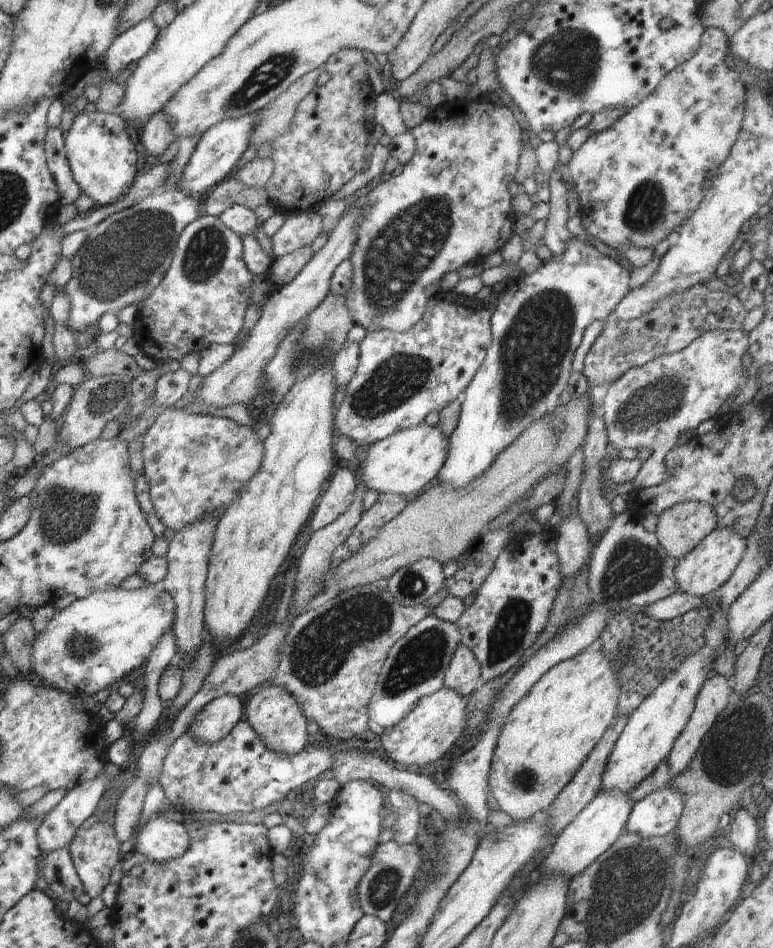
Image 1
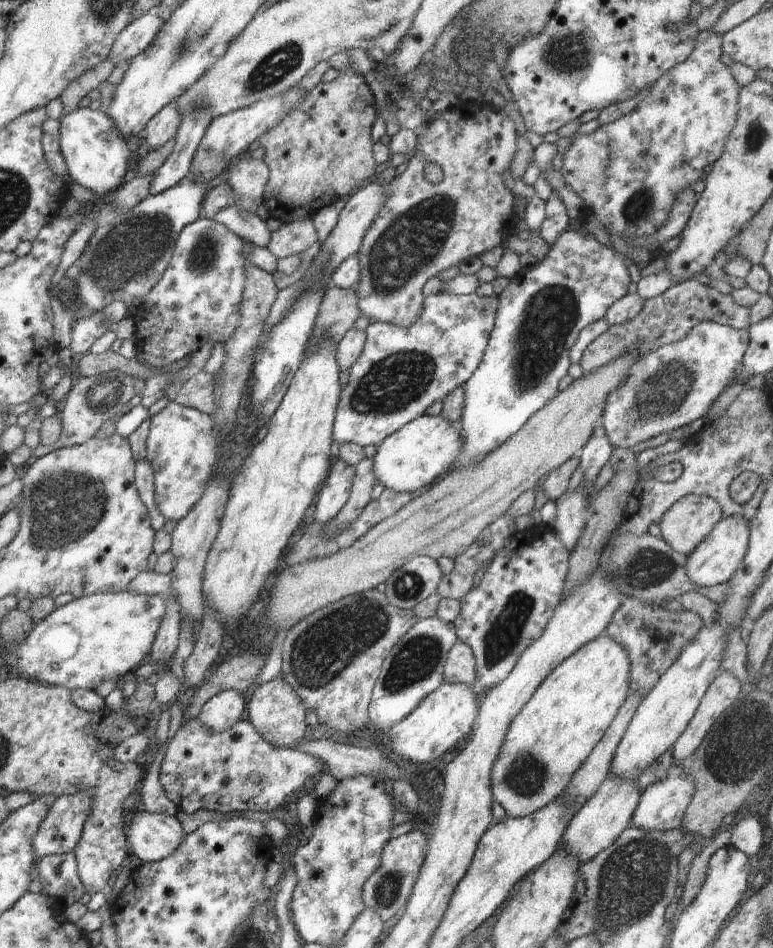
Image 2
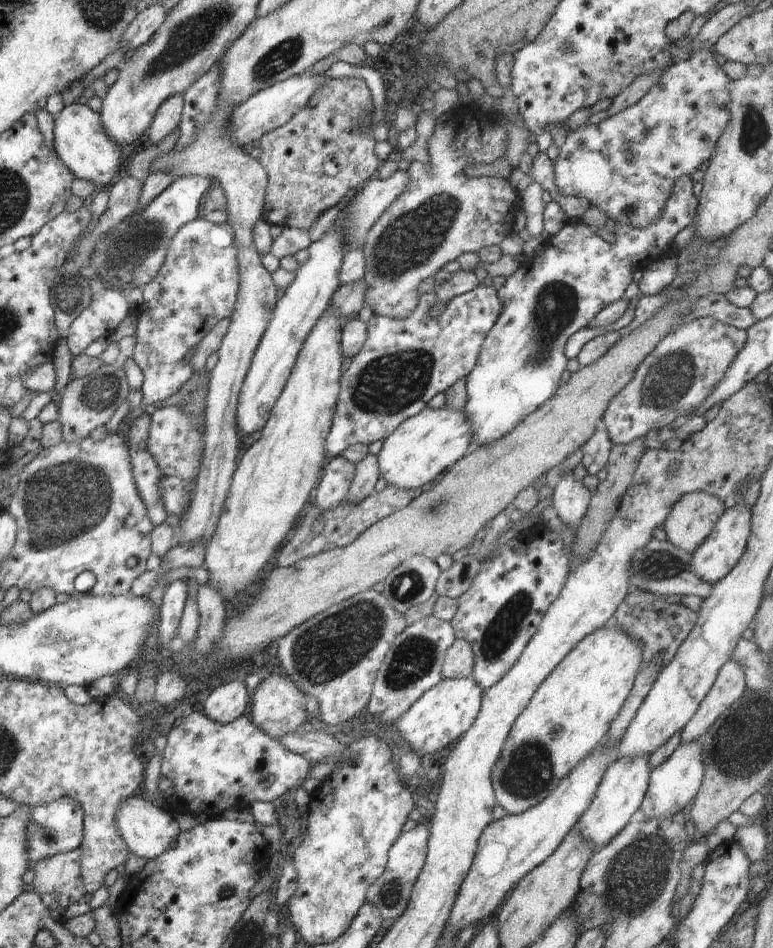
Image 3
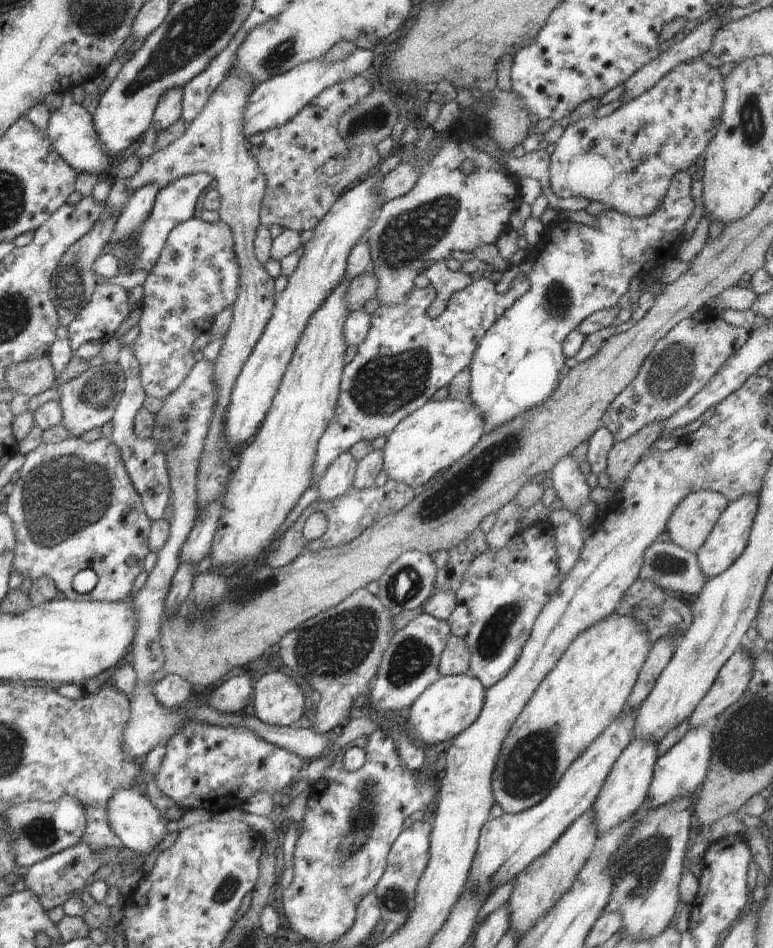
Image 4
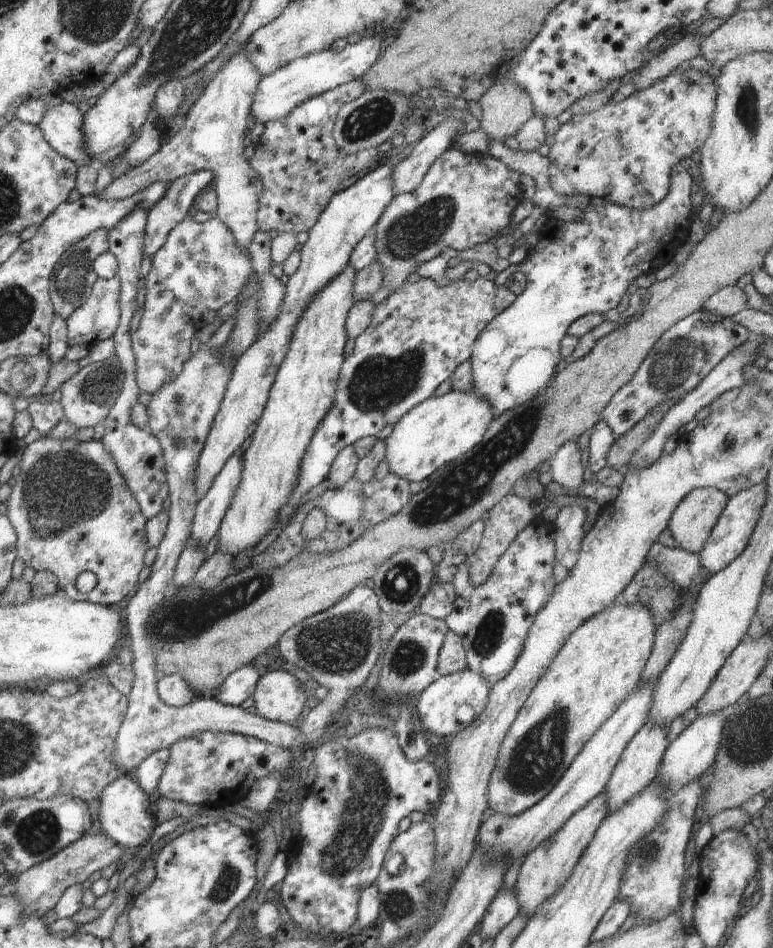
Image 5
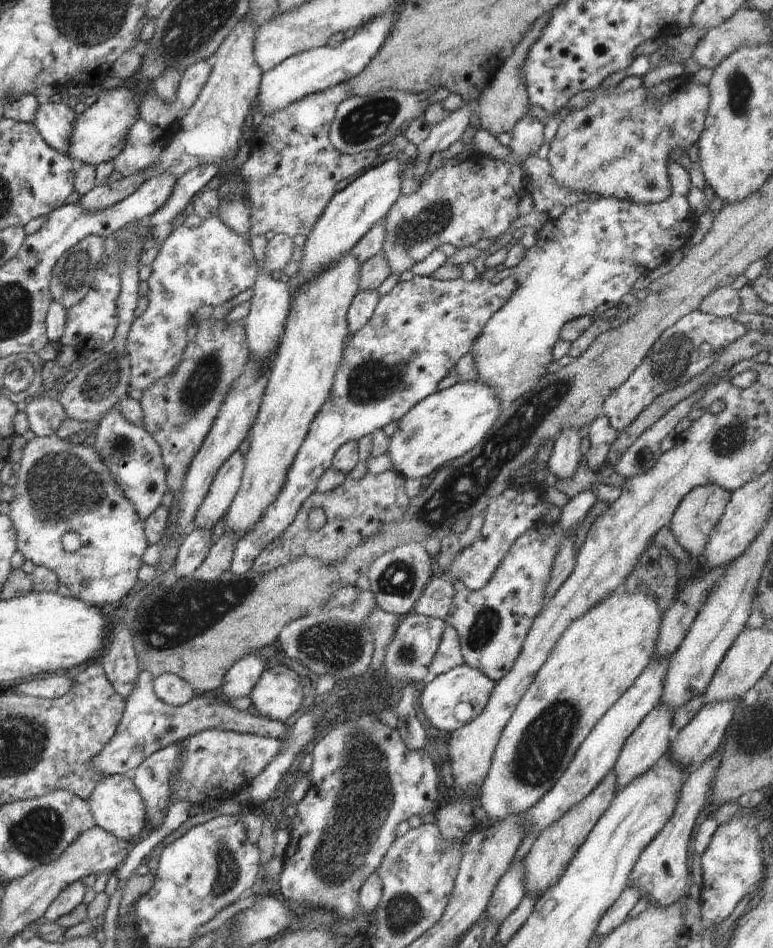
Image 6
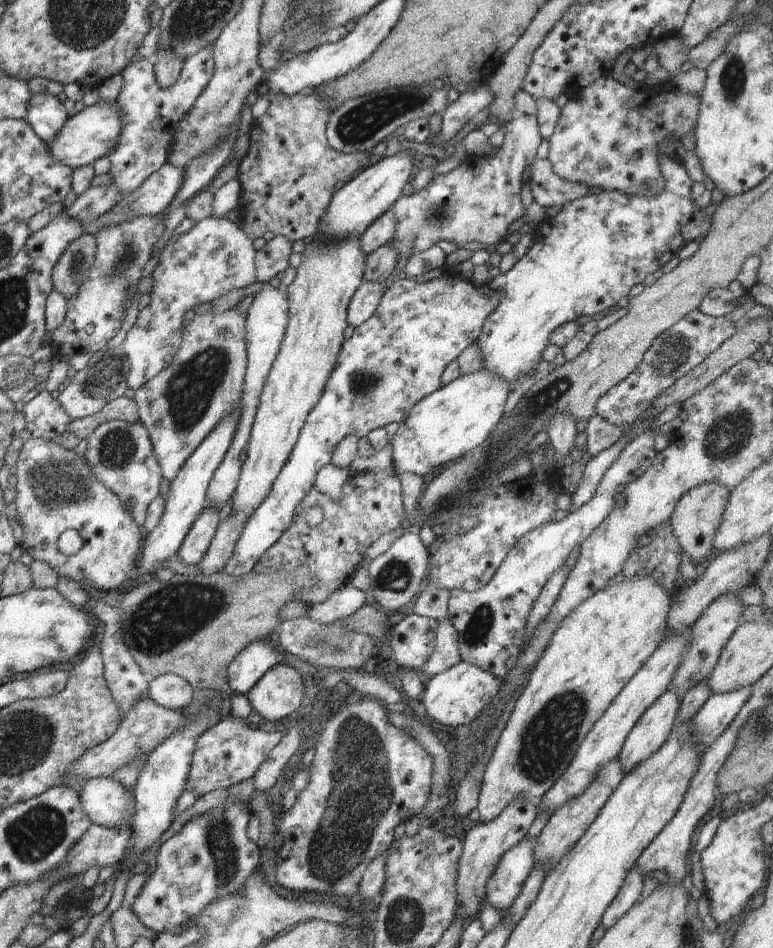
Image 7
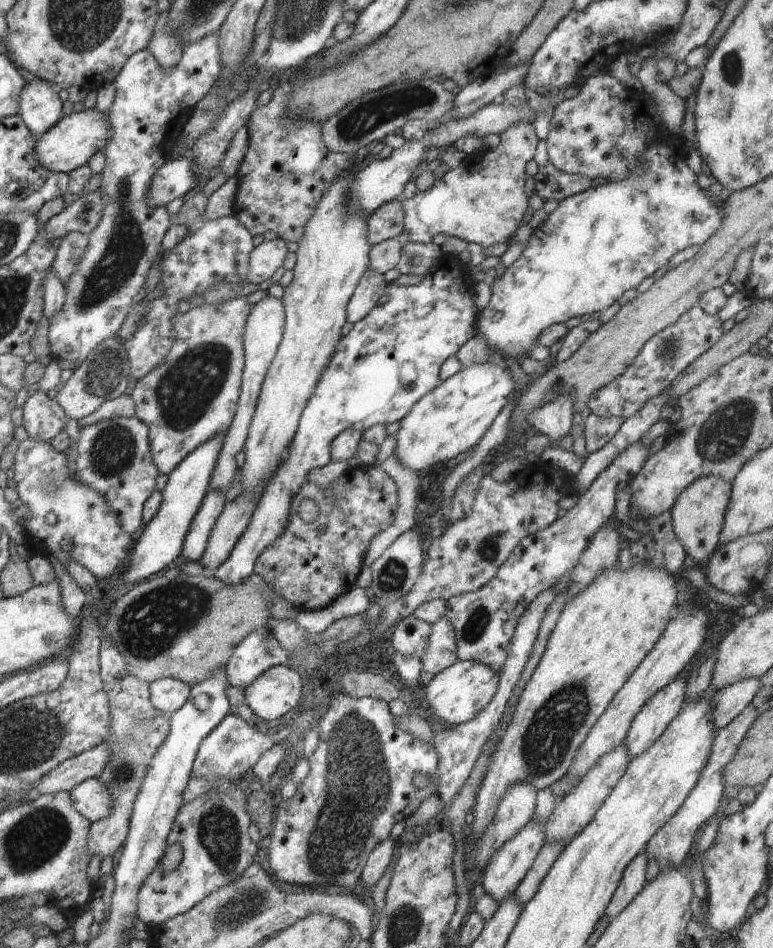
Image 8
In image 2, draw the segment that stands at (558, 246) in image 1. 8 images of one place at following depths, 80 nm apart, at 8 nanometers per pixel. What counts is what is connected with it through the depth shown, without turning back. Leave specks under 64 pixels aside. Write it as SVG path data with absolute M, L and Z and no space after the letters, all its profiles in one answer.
M554 190L546 201L546 216L546 220L544 220L540 229L540 236L551 247L555 245L562 233L569 230L571 220L562 199Z

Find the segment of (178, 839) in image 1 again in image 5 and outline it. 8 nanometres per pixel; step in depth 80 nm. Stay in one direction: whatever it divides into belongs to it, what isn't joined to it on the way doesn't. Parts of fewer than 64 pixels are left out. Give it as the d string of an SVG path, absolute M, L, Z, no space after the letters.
M122 775L106 786L102 791L98 810L103 832L123 848L135 850L142 848L148 842L154 828L158 826L153 800L140 788L132 776Z

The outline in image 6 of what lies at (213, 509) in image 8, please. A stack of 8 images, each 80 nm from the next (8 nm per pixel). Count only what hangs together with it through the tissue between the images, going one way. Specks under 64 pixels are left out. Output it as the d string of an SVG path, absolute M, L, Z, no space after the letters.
M194 529L184 536L173 564L173 571L177 579L192 576L193 572L202 564L211 548L211 534L212 531Z

